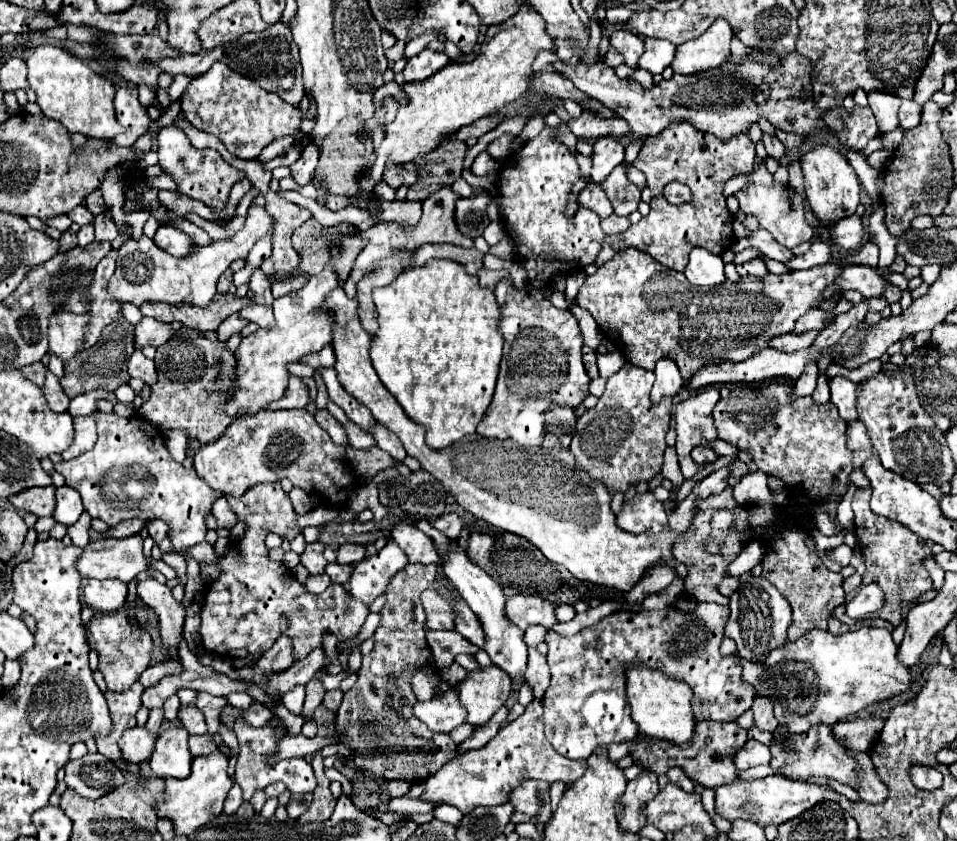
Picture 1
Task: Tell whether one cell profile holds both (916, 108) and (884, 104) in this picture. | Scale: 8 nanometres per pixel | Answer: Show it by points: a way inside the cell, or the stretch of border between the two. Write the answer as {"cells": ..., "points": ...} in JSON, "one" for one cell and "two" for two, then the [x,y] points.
{"cells":"two","points":[[899,126],[898,111],[901,105],[901,100]]}

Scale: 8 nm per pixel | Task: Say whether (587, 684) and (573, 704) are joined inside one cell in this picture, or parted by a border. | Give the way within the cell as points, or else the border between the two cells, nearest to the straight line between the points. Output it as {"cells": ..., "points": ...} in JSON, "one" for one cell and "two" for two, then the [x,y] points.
{"cells":"one","points":[[582,695]]}

